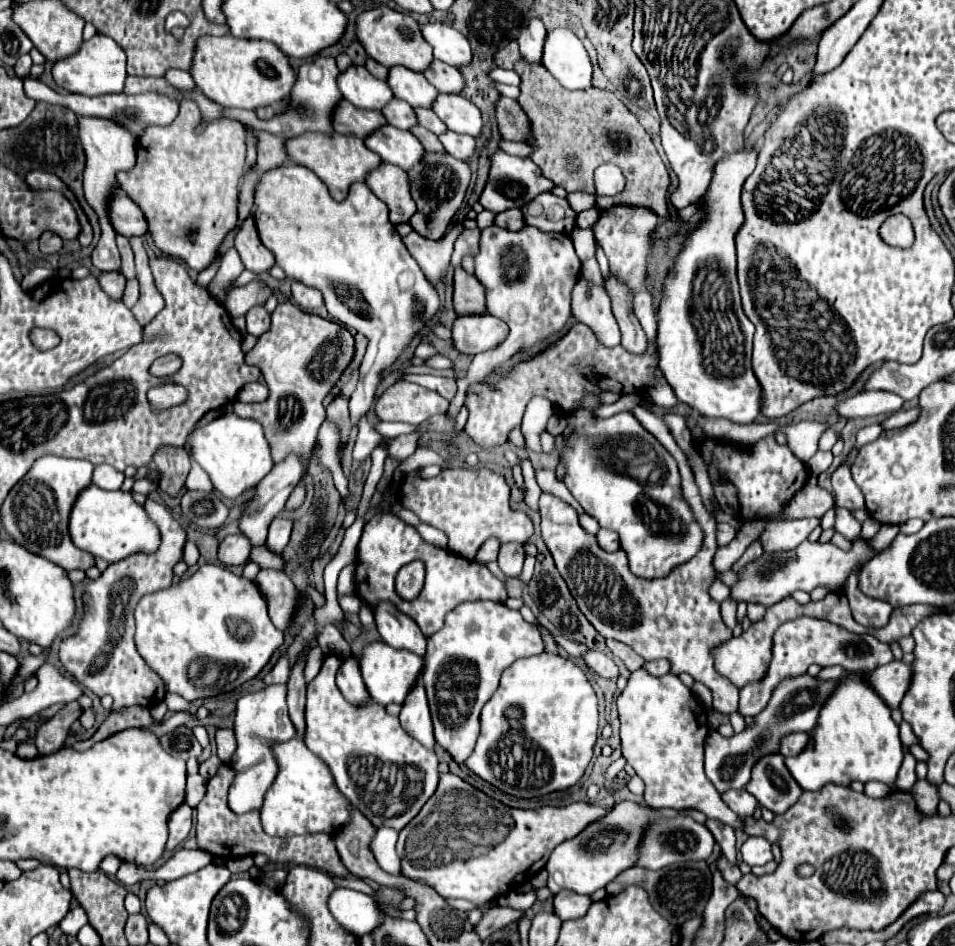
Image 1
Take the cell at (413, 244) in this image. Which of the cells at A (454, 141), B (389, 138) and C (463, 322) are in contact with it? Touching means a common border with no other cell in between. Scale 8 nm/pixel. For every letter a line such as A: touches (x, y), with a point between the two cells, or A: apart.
A: apart
B: apart
C: apart

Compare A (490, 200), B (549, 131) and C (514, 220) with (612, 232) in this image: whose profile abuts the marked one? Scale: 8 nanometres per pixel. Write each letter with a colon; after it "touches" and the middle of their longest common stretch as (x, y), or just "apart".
A: apart
B: touches (634, 204)
C: apart

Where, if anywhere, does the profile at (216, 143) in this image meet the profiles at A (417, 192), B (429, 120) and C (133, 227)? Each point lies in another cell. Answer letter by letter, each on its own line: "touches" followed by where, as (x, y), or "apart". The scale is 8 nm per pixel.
A: apart
B: apart
C: touches (134, 202)

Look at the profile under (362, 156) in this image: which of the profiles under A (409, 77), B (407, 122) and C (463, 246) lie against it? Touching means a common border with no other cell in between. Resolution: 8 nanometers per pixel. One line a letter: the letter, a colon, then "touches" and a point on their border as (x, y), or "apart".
A: apart
B: apart
C: apart

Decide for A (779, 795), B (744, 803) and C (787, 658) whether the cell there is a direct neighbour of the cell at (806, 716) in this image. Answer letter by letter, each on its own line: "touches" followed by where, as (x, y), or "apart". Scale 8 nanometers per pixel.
A: touches (754, 764)
B: touches (732, 788)
C: touches (775, 688)

